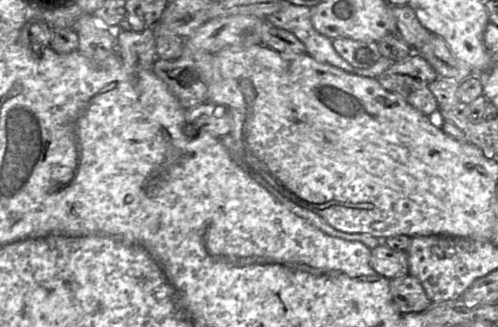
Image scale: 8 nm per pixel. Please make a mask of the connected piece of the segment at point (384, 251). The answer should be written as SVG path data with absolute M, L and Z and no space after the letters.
M385 243L371 250L370 264L388 280L409 274L407 251L394 251Z

